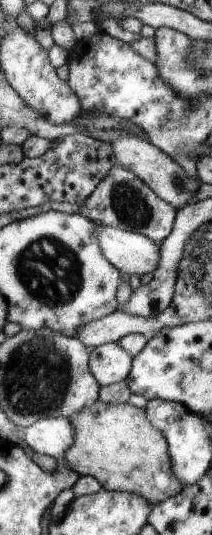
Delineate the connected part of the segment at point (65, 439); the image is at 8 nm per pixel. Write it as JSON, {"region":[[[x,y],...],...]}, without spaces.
{"region":[[[45,418],[25,428],[25,443],[41,455],[57,460],[75,443],[75,425],[70,418]]]}

